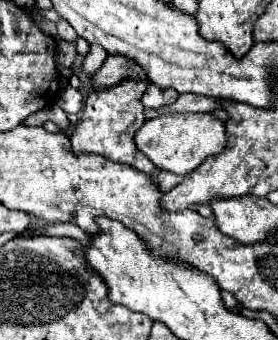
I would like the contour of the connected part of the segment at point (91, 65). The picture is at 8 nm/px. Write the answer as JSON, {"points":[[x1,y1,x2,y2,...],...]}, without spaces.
{"points":[[91,45,91,49,89,49,89,53,85,55,85,59,83,59,83,65,81,65,81,71,83,73,87,73,87,75,91,75,91,73,95,73,99,67,101,67,101,63,105,61,105,57,107,57,107,51,103,49,103,47,97,47,97,45]]}

